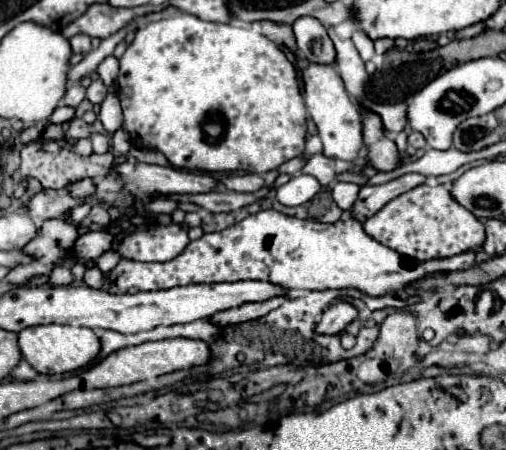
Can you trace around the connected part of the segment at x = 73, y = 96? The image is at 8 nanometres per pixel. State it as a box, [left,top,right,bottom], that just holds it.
[63,85,85,107]

